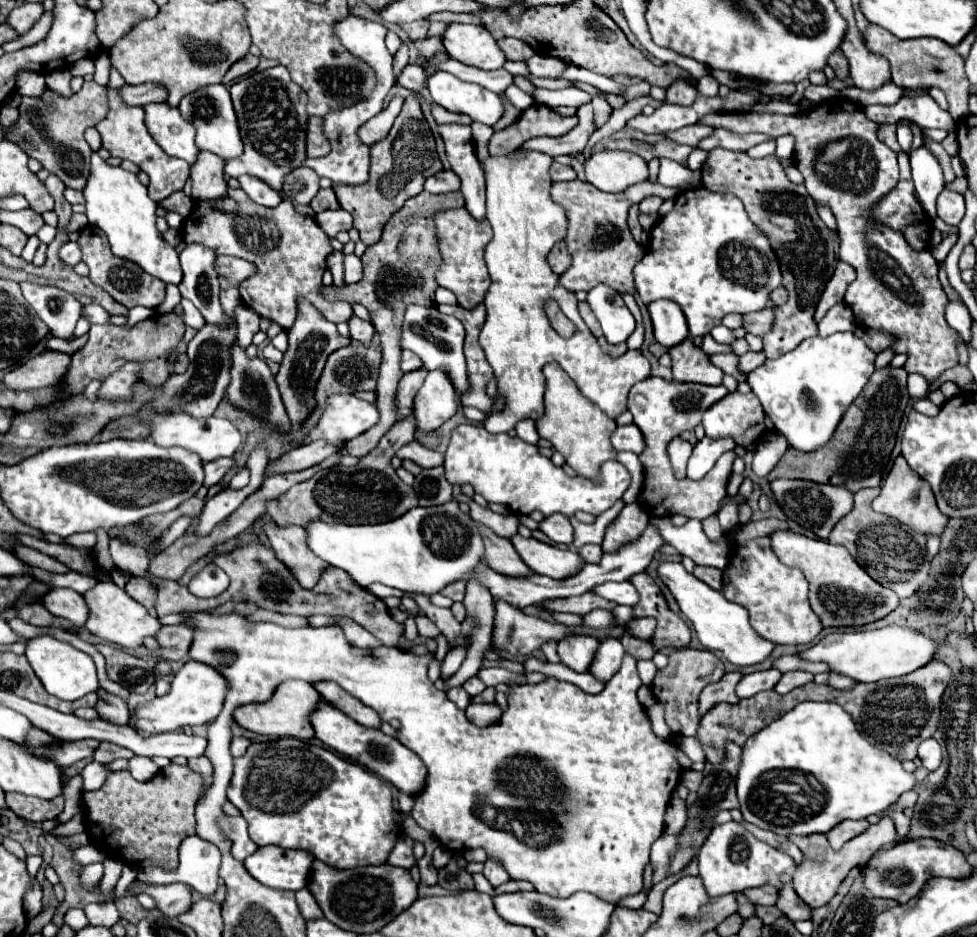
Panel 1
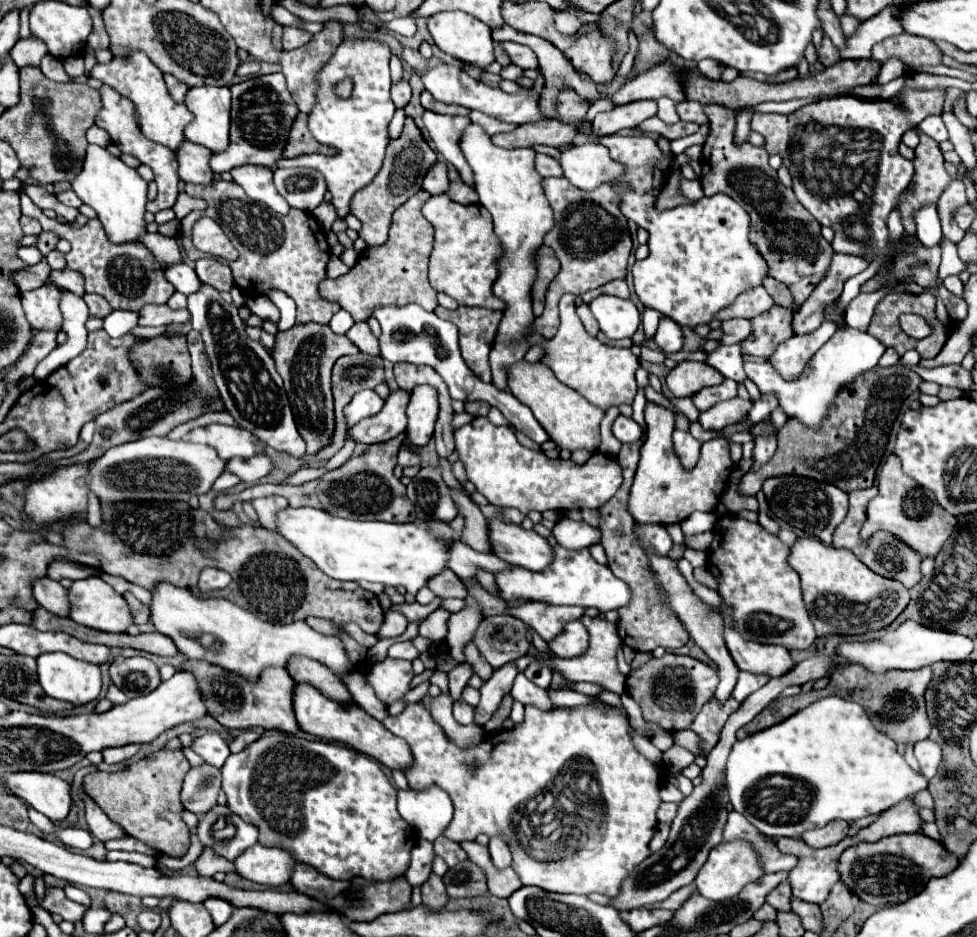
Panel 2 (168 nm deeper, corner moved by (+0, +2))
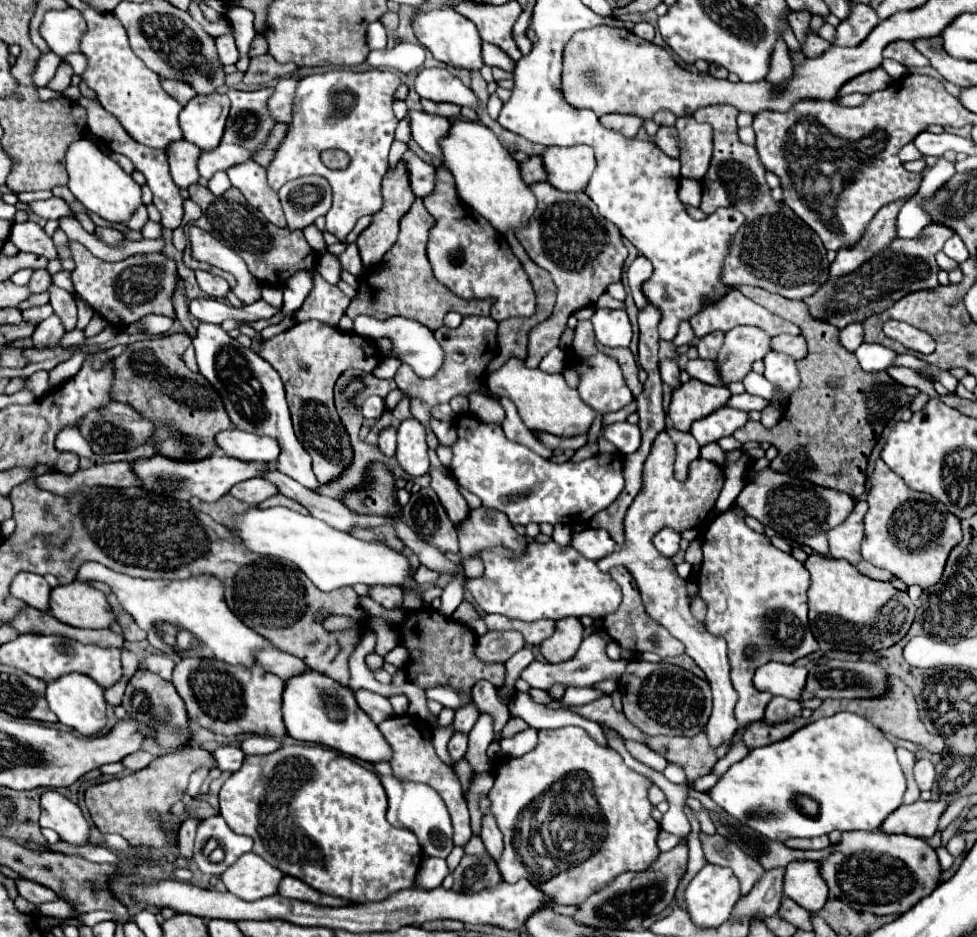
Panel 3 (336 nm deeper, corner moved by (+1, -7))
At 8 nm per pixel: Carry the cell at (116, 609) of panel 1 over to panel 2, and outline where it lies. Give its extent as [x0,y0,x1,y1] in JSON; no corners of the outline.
[69,576,133,632]

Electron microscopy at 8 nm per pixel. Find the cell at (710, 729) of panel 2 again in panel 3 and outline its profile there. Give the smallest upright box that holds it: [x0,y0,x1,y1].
[646,731,728,785]

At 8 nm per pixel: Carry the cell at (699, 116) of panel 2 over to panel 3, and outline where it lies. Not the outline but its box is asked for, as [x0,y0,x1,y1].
[676,117,712,180]

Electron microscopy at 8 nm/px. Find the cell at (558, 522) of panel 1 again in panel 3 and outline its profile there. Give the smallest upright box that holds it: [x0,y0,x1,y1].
[572,529,616,561]

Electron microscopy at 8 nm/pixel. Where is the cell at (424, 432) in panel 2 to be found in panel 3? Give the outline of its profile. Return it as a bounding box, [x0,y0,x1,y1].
[398,419,430,477]

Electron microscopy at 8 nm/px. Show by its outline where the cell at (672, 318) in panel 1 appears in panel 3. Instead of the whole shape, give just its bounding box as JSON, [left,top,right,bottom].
[660,359,680,389]

